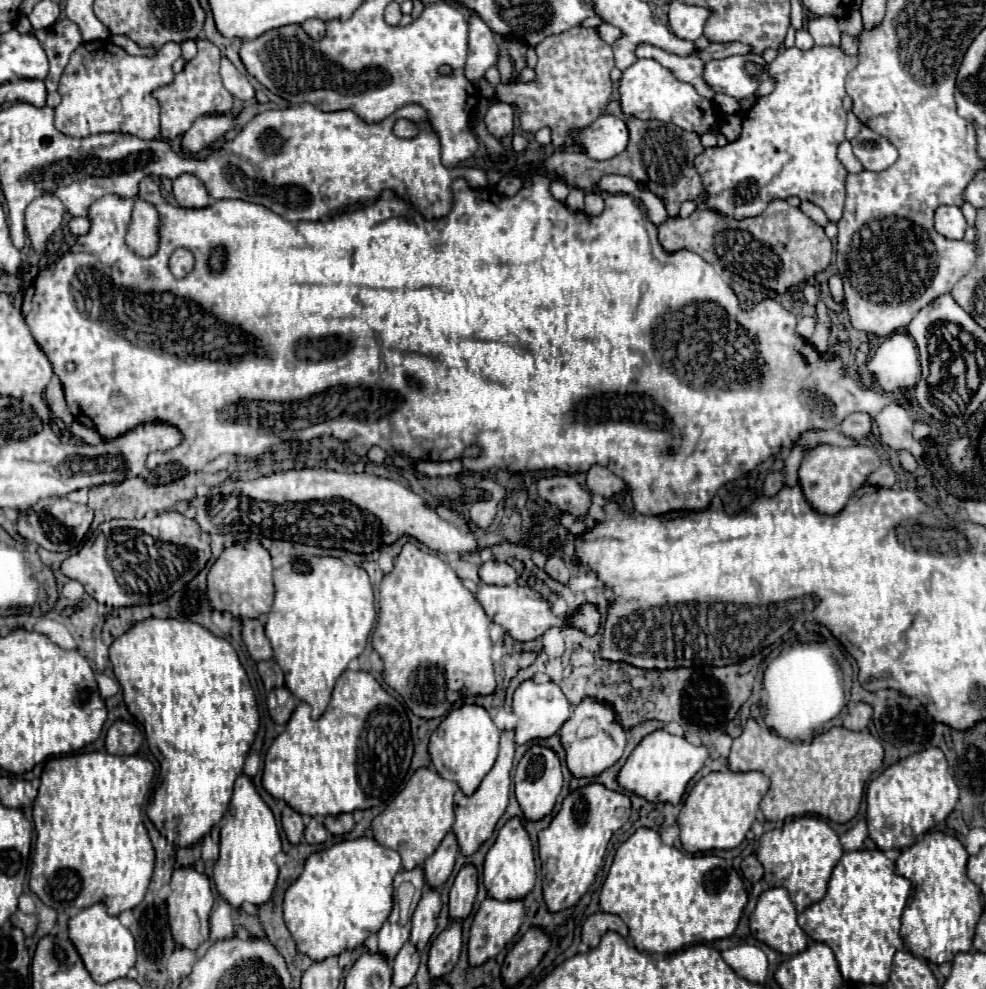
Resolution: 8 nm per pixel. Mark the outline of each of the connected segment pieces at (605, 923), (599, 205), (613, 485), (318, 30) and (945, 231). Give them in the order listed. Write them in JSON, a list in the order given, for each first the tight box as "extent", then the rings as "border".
[{"extent":[583,912,627,948],"border":[[[597,912],[597,914],[591,914],[585,922],[583,922],[583,942],[589,946],[589,948],[595,948],[601,940],[601,936],[607,932],[607,930],[615,930],[619,932],[621,936],[627,936],[627,926],[625,922],[615,916],[615,914],[607,914],[607,912]]]},{"extent":[585,192,603,216],"border":[[[587,192],[585,194],[585,212],[591,216],[597,216],[603,212],[603,198],[599,192]]]},{"extent":[587,466,625,498],"border":[[[593,466],[587,472],[587,488],[593,494],[599,494],[603,498],[611,498],[625,488],[625,482],[621,478],[617,478],[609,468]]]},{"extent":[301,20,325,40],"border":[[[305,20],[305,24],[301,24],[301,26],[313,40],[321,40],[325,36],[325,22],[323,20]]]},{"extent":[935,206,967,240],"border":[[[941,206],[935,212],[935,230],[945,236],[945,238],[953,238],[953,240],[961,240],[965,230],[967,230],[967,222],[963,218],[963,212],[959,206]]]}]

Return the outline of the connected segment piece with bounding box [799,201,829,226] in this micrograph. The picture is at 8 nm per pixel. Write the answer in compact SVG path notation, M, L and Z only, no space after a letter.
M802 201L799 208L811 218L811 220L815 220L817 224L821 224L821 226L825 226L829 220L827 220L827 216L825 216L825 212L819 208L819 206L815 206L813 202L810 201Z

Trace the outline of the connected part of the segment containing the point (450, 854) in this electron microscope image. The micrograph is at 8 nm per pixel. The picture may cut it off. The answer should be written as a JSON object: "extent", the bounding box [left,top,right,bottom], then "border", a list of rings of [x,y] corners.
{"extent":[423,830,459,888],"border":[[[451,830],[443,838],[439,848],[433,852],[433,856],[429,856],[429,860],[425,860],[425,864],[423,864],[425,878],[427,878],[431,888],[439,888],[451,876],[457,852],[459,852],[457,838],[455,838],[455,832]]]}

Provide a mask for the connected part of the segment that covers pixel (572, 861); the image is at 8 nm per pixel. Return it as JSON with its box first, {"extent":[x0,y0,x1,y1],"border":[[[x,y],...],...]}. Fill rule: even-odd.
{"extent":[539,784,631,912],"border":[[[587,784],[571,790],[551,824],[539,832],[539,858],[543,862],[543,896],[549,910],[557,912],[575,906],[593,884],[601,866],[605,848],[615,830],[619,830],[631,814],[631,800],[623,792],[605,788],[603,784]]]}

